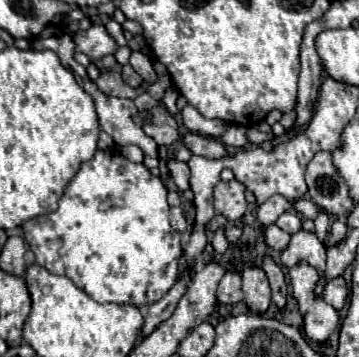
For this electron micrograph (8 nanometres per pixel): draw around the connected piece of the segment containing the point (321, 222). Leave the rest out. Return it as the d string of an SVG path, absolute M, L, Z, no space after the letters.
M320 212L314 220L316 224L316 236L326 244L326 232L328 232L328 226L330 226L330 216L326 212Z

